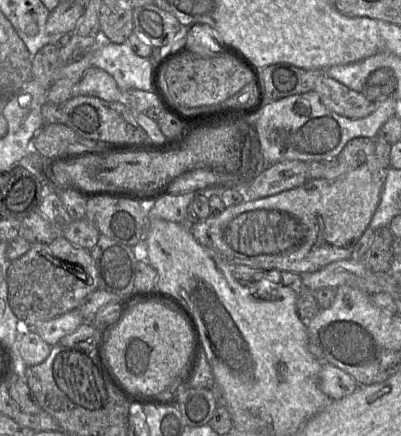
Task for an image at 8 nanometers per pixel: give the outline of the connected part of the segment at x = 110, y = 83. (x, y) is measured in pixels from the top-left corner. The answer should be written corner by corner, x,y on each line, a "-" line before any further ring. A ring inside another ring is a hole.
91,66
75,85
74,96
87,95
108,102
122,101
122,92
115,79
101,68

